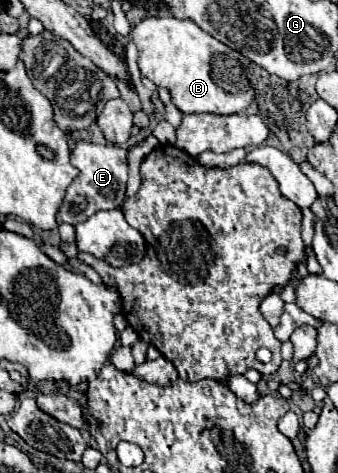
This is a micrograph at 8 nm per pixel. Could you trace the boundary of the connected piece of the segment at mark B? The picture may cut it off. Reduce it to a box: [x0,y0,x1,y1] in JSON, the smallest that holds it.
[131,17,255,115]

